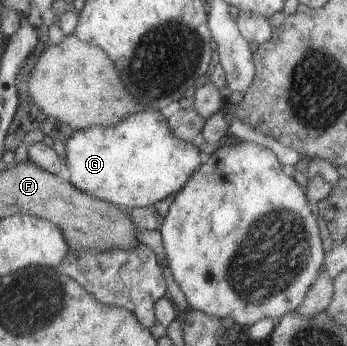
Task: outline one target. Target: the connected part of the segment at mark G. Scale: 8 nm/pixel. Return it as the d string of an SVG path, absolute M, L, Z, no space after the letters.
M153 109L127 116L116 126L91 126L76 130L73 137L67 140L65 162L70 172L68 180L77 189L129 210L136 207L151 207L171 194L179 193L197 171L197 166L201 166L201 150L198 148L198 142L187 143L175 137L162 112Z

